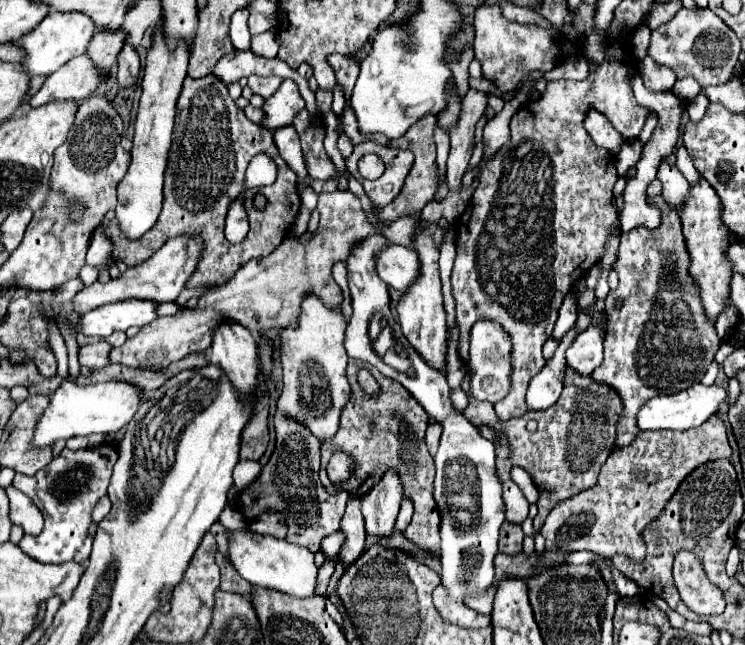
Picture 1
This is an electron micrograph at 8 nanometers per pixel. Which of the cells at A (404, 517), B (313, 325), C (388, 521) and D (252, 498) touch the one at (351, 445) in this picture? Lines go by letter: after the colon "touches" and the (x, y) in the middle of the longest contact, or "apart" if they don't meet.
A: touches (412, 511)
B: touches (345, 402)
C: touches (381, 479)
D: touches (321, 481)

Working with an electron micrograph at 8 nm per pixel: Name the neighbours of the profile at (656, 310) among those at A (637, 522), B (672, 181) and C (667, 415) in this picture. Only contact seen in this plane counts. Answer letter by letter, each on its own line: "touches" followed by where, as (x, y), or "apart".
A: touches (629, 444)
B: touches (668, 203)
C: touches (658, 395)

